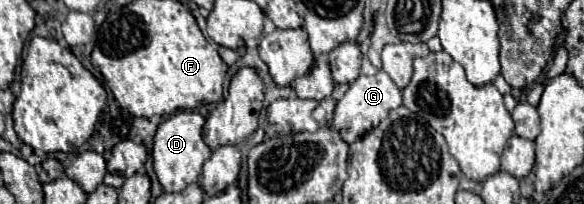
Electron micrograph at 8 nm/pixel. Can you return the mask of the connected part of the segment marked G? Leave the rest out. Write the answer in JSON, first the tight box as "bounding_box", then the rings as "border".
{"bounding_box":[329,71,401,143],"border":[[[377,71],[375,75],[359,75],[357,81],[349,85],[343,99],[337,101],[329,127],[335,127],[335,131],[343,135],[343,141],[353,143],[357,137],[375,129],[387,117],[387,113],[399,105],[401,105],[401,91],[385,71]]]}

